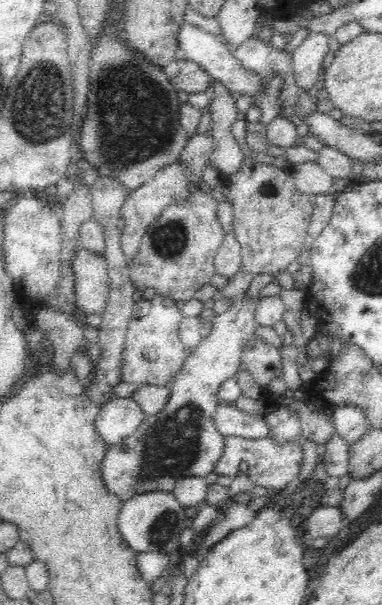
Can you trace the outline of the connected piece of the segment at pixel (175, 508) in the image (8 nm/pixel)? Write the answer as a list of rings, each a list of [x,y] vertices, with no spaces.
[[[152,491],[138,493],[123,503],[118,513],[117,530],[125,544],[135,553],[164,553],[174,556],[181,550],[179,534],[186,527],[184,507],[171,492]]]

